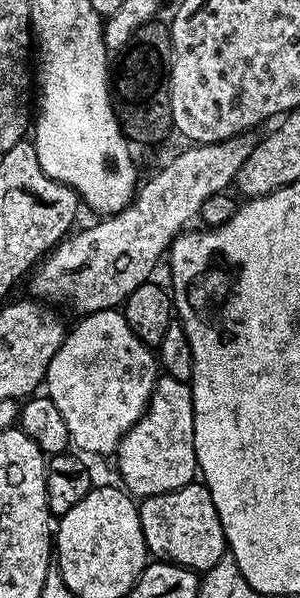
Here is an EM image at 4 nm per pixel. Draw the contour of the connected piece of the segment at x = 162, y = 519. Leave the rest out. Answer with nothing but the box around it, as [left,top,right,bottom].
[139,481,226,572]

